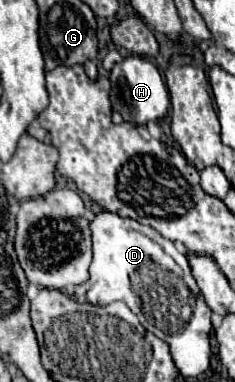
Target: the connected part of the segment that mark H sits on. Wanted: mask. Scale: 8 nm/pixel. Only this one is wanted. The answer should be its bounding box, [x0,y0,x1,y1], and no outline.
[109,56,169,126]

